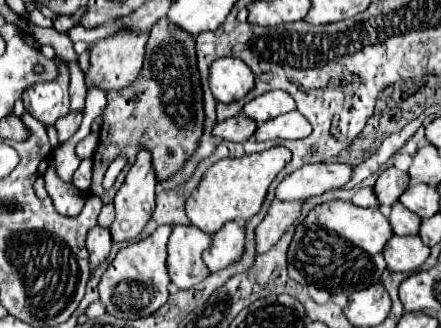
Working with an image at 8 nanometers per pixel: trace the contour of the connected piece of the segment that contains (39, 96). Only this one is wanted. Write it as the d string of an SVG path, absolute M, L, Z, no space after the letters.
M56 59L60 77L52 83L34 83L26 93L22 93L24 109L42 121L42 125L50 127L56 119L66 117L70 113L70 99L68 99L68 65Z

